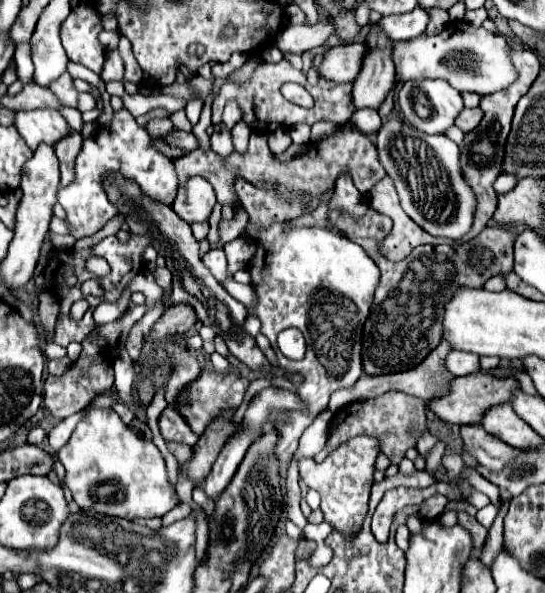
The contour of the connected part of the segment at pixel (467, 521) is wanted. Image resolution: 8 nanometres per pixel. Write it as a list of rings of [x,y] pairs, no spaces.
[[[455,511],[455,513],[457,513],[457,519],[459,519],[459,525],[471,533],[471,537],[473,537],[473,549],[481,551],[483,545],[485,545],[485,539],[487,539],[489,531],[475,517],[467,515],[465,511]]]

